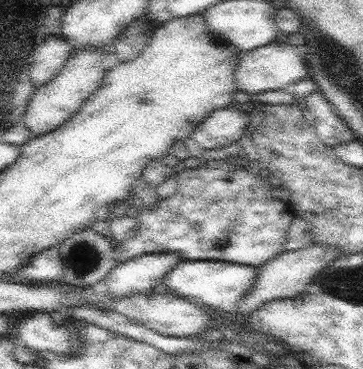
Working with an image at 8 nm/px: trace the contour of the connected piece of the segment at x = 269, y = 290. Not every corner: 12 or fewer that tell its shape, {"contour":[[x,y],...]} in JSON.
{"contour":[[311,244],[258,268],[240,303],[247,317],[268,301],[297,297],[343,255]]}

